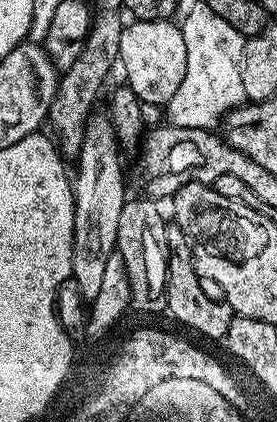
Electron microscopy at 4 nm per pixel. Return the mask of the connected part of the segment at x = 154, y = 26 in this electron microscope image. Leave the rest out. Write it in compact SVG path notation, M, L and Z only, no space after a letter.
M132 20L121 35L118 64L123 65L125 84L137 94L144 106L165 107L176 94L185 76L186 49L180 26L174 20Z

